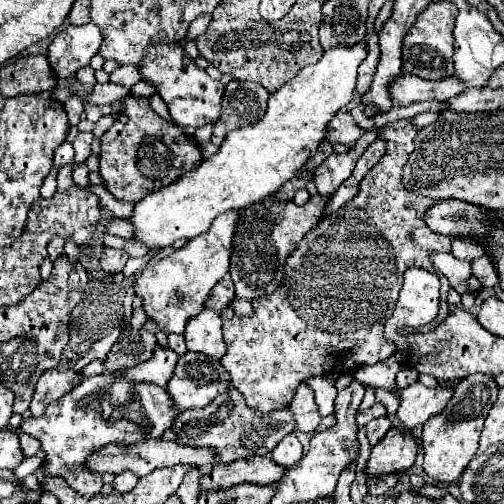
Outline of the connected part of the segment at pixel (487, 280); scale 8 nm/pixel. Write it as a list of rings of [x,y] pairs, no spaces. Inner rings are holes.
[[[486,255],[472,261],[472,275],[482,283],[482,287],[494,287],[498,283],[496,269],[494,269],[490,257],[486,257]]]

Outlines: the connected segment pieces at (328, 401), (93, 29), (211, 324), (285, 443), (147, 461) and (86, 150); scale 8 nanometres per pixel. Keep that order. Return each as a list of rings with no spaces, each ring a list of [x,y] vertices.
[[[312,377],[306,381],[306,385],[314,391],[316,395],[316,403],[318,403],[318,411],[322,417],[332,415],[334,409],[334,399],[336,399],[336,387],[332,387],[328,383],[326,377]]]
[[[94,23],[70,25],[60,31],[48,47],[48,61],[54,75],[58,79],[70,79],[78,69],[90,65],[100,43],[102,33]]]
[[[202,309],[194,319],[186,323],[186,345],[190,351],[204,353],[212,359],[222,359],[226,343],[222,337],[222,319],[210,309]]]
[[[294,433],[286,435],[286,437],[272,449],[272,459],[274,459],[280,467],[284,467],[284,469],[294,467],[294,465],[302,459],[302,445],[300,445],[300,441],[296,439]]]
[[[146,439],[144,443],[134,443],[132,447],[116,447],[114,443],[110,443],[108,447],[102,447],[100,451],[94,451],[92,455],[88,455],[88,463],[84,463],[84,467],[88,467],[88,471],[96,471],[96,473],[114,473],[120,475],[122,471],[132,471],[138,477],[144,477],[148,473],[152,473],[158,467],[174,467],[178,463],[188,463],[194,467],[202,467],[208,463],[214,463],[214,451],[212,449],[194,449],[194,447],[184,447],[178,445],[174,441],[162,441],[162,439]]]
[[[80,133],[80,135],[76,137],[76,141],[72,143],[72,145],[74,145],[74,151],[76,151],[74,165],[78,165],[78,163],[84,163],[84,161],[88,159],[88,155],[90,155],[90,143],[92,143],[92,139],[94,139],[94,135],[92,135],[92,133]]]

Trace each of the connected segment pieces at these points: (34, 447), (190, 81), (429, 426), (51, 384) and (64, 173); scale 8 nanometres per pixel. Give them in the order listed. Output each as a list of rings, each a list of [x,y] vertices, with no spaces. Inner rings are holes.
[[[21,428],[18,436],[20,439],[22,451],[24,451],[24,455],[26,455],[26,457],[32,457],[32,455],[36,455],[36,453],[40,451],[40,441],[36,441],[35,438],[24,433]]]
[[[154,45],[148,47],[148,53],[144,55],[142,63],[138,65],[142,79],[154,83],[158,87],[158,93],[166,101],[172,119],[180,127],[202,127],[206,123],[214,123],[220,115],[220,103],[224,95],[224,85],[220,81],[214,81],[206,71],[200,71],[194,61],[184,53],[178,45]]]
[[[484,373],[468,375],[466,379],[462,379],[456,385],[448,407],[440,415],[434,415],[432,419],[428,419],[424,423],[424,429],[422,429],[424,471],[434,481],[452,483],[462,475],[462,471],[466,469],[466,465],[470,463],[470,459],[474,457],[474,453],[478,449],[484,419],[486,419],[490,407],[496,403],[498,391],[500,391],[500,387],[492,375],[484,375]]]
[[[48,369],[48,371],[44,371],[44,375],[36,383],[36,393],[30,403],[32,417],[44,415],[44,407],[48,407],[48,403],[60,399],[62,395],[72,391],[74,385],[78,385],[78,383],[80,383],[80,377],[74,369],[66,369],[66,371]]]
[[[62,167],[62,169],[58,171],[58,191],[66,191],[68,187],[74,187],[72,169],[74,169],[74,167]]]

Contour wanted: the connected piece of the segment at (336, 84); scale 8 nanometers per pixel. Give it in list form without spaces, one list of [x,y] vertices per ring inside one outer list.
[[[364,43],[354,47],[332,47],[324,57],[304,67],[280,91],[268,99],[266,115],[248,127],[230,131],[218,153],[204,159],[196,171],[184,173],[180,179],[148,193],[134,205],[130,223],[134,225],[134,241],[148,247],[148,255],[170,247],[178,239],[194,239],[208,233],[212,221],[228,209],[244,209],[262,203],[274,195],[282,183],[292,179],[296,171],[316,153],[320,139],[326,135],[328,121],[352,99],[356,69],[364,61],[368,49]]]

